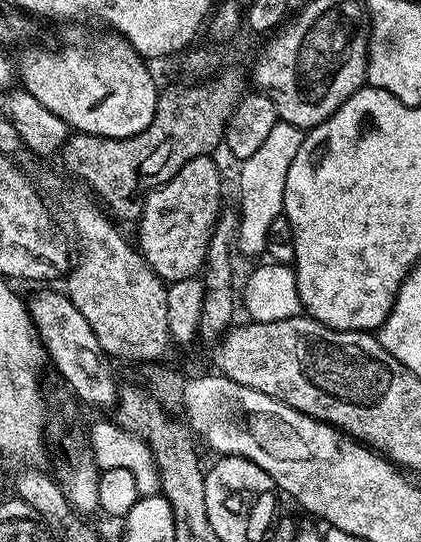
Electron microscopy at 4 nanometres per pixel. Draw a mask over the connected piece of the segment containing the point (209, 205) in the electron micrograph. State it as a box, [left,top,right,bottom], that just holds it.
[136,155,224,284]

